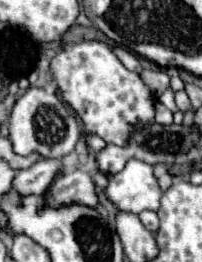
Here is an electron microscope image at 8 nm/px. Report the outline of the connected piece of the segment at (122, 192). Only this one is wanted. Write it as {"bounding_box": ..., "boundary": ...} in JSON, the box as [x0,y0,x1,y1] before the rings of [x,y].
{"bounding_box":[104,160,162,214],"boundary":[[[130,160],[126,168],[108,176],[104,196],[118,208],[140,214],[144,210],[158,210],[162,190],[152,176],[152,166],[140,160]]]}

